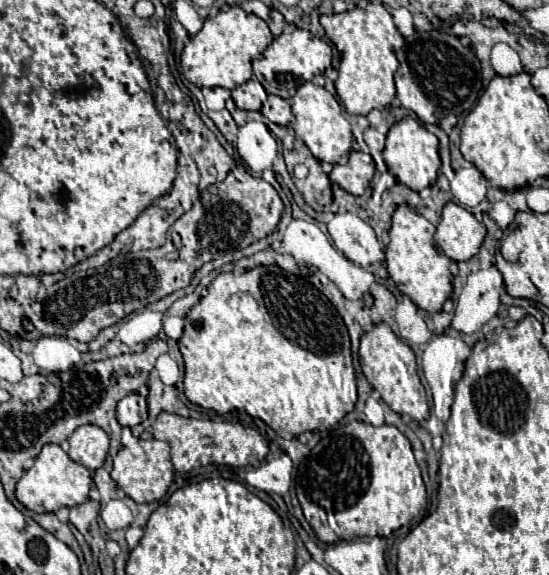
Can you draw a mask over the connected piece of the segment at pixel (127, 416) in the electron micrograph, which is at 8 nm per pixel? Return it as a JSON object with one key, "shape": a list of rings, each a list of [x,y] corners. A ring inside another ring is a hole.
{"shape":[[[131,393],[117,403],[117,421],[121,427],[135,427],[147,419],[147,401],[139,393]]]}

